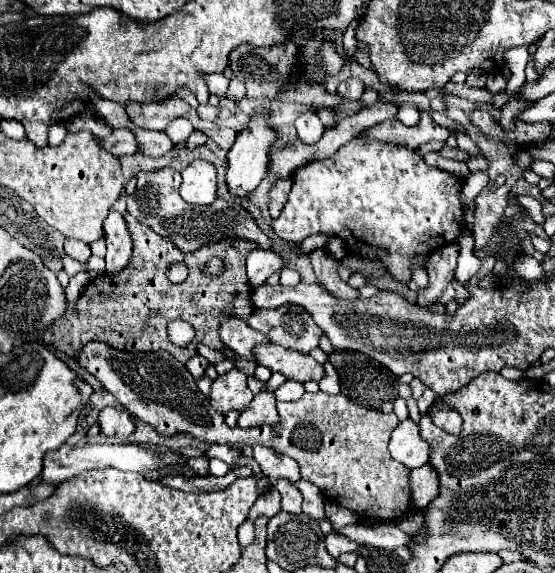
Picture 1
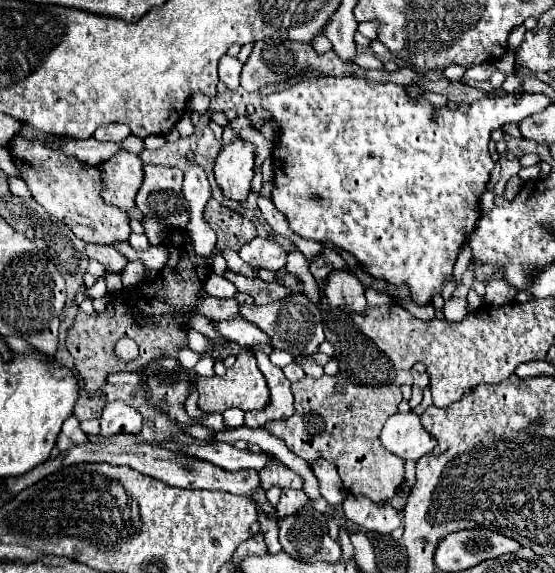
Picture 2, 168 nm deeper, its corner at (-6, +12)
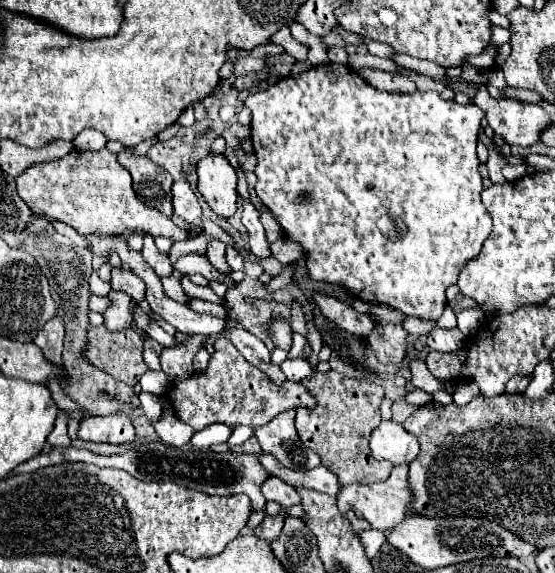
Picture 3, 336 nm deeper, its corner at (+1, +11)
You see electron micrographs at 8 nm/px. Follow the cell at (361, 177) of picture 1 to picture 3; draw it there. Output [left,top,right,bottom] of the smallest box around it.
[244,63,492,321]

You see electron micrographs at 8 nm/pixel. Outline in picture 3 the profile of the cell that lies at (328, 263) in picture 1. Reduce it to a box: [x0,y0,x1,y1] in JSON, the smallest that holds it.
[312,293,374,339]

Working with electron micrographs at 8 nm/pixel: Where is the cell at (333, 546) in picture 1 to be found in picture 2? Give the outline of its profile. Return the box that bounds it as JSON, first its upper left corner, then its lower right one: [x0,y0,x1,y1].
[343,494,401,534]

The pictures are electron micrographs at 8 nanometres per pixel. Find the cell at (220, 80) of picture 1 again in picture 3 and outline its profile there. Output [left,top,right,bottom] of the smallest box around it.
[234,57,266,75]

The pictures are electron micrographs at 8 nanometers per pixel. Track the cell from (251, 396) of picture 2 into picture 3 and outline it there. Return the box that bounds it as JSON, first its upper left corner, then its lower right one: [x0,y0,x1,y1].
[164,337,316,431]

